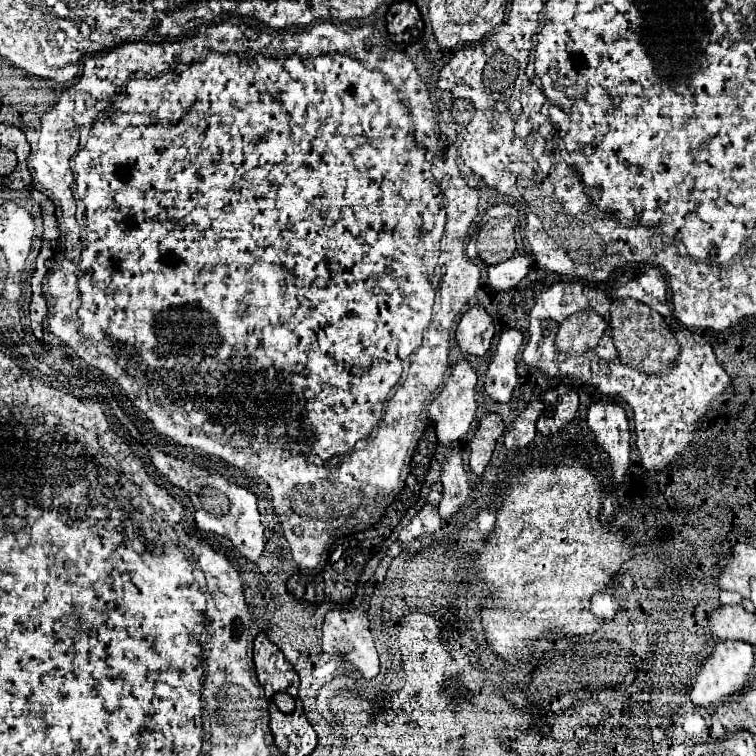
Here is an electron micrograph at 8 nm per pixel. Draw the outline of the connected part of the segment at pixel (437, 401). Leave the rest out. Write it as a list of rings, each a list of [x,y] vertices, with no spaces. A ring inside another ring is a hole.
[[[461,359],[455,363],[455,367],[451,369],[451,375],[447,377],[441,393],[431,401],[429,405],[429,417],[433,419],[437,437],[443,445],[451,445],[451,441],[463,441],[471,421],[475,419],[475,411],[477,411],[477,401],[475,401],[475,387],[477,387],[477,373],[471,367],[469,359]]]

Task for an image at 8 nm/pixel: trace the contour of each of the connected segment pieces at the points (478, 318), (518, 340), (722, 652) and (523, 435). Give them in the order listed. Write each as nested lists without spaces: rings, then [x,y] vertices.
[[[471,307],[459,321],[457,327],[457,343],[465,355],[485,355],[491,339],[493,339],[495,327],[491,315],[485,311],[485,307]]]
[[[507,329],[499,337],[497,351],[489,363],[485,375],[485,391],[499,403],[507,403],[511,399],[513,387],[519,381],[517,375],[517,353],[523,345],[523,333],[519,329]]]
[[[717,641],[713,647],[711,657],[705,661],[705,669],[697,673],[697,681],[691,687],[691,703],[695,705],[711,705],[729,699],[747,683],[749,673],[753,667],[753,647],[747,641]]]
[[[533,401],[533,403],[525,405],[513,423],[513,429],[505,433],[505,447],[509,447],[509,449],[527,447],[535,437],[535,423],[537,423],[541,411],[543,411],[541,401]]]

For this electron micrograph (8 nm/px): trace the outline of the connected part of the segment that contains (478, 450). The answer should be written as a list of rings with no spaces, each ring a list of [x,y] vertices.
[[[489,413],[481,419],[473,439],[469,441],[469,465],[473,473],[483,475],[495,449],[497,437],[503,433],[503,427],[503,419],[497,413]]]

